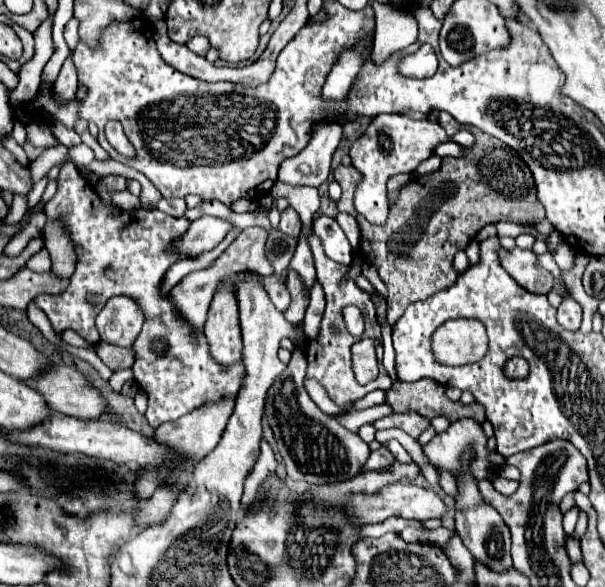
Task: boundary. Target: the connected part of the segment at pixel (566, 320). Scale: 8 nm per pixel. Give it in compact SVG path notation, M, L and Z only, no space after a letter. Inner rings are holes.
M569 296L561 302L561 306L557 308L557 322L571 332L577 332L581 326L581 306Z

